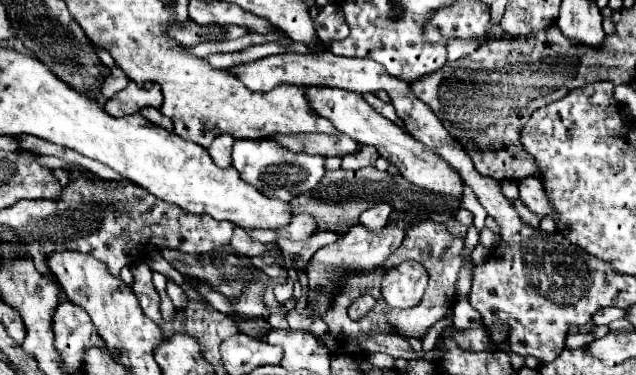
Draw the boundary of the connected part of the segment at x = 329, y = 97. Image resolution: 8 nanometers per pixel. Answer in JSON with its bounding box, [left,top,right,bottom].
[306,86,464,200]

